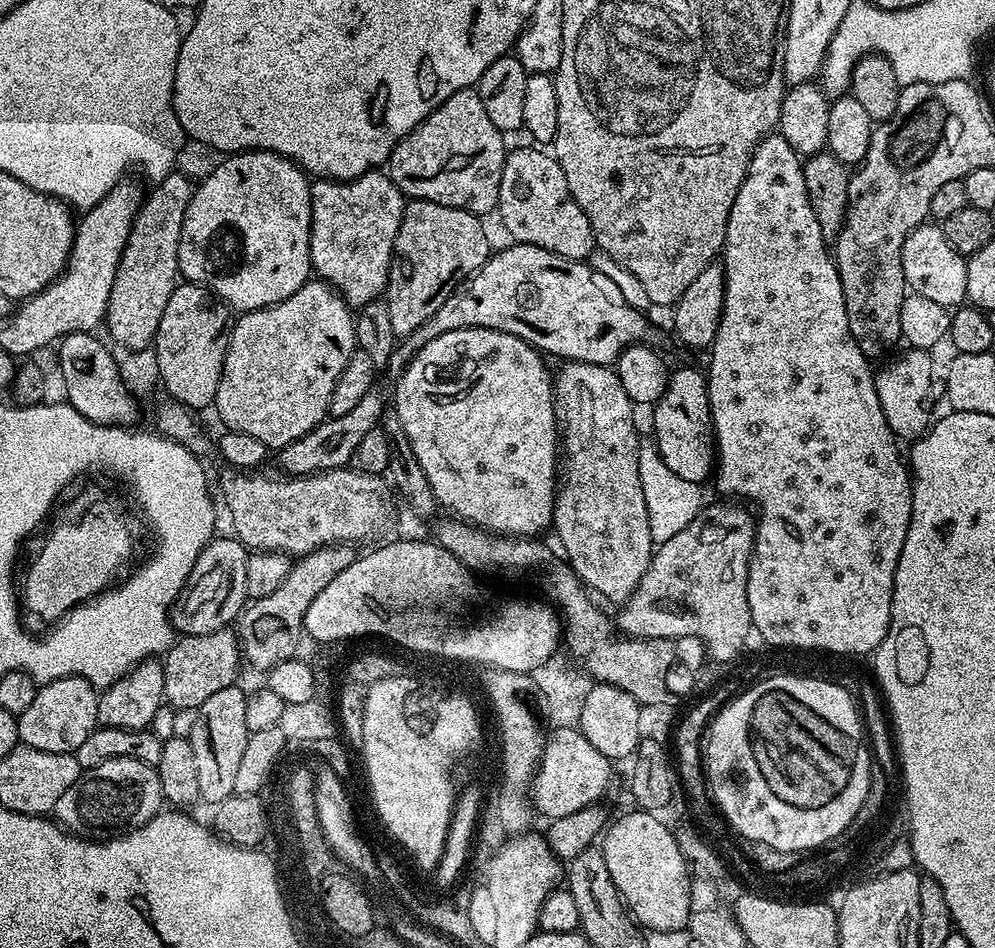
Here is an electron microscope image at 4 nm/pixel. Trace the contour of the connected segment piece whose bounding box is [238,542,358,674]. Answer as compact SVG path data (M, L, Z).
M348 542L325 544L322 548L315 548L299 557L289 567L286 578L270 594L262 598L252 600L249 608L240 616L240 628L238 627L238 639L243 659L252 668L257 668L260 674L267 673L280 660L288 660L297 655L296 647L300 644L306 610L310 610L310 602L356 561L357 549L351 548Z

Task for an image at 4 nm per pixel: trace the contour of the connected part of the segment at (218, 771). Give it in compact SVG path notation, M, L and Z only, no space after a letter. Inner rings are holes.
M233 686L218 690L218 694L206 698L206 702L202 702L202 706L195 709L196 721L192 724L190 739L194 746L194 762L198 766L200 800L209 800L209 805L218 805L234 793L238 765L242 763L242 753L246 750L248 741L247 701L248 692L240 689L240 686Z

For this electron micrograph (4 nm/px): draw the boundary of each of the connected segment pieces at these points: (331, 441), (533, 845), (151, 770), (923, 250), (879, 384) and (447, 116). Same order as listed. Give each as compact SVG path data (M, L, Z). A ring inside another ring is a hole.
M373 386L369 392L362 394L362 402L358 402L358 406L350 410L350 414L325 419L324 423L314 430L279 449L278 456L284 463L285 473L309 476L312 472L324 472L327 468L351 465L354 450L358 450L358 442L362 442L362 438L381 423L385 407L383 394L379 392L379 387Z
M535 830L507 839L492 854L493 856L482 864L478 874L488 876L490 896L494 908L498 910L498 922L522 924L526 918L532 918L532 921L539 925L542 906L548 895L557 887L559 878L561 881L562 861L554 855L547 839L541 833L539 836Z
M110 758L87 769L80 781L56 803L54 816L61 825L89 824L92 828L131 830L150 822L165 803L160 776L153 765L138 758ZM57 816L57 817L56 817Z
M932 222L919 224L904 240L900 265L904 271L904 283L915 295L930 298L930 302L938 302L938 306L949 310L955 310L967 301L966 260L954 250L954 246L950 246L943 227Z
M944 337L926 348L909 349L906 355L886 365L875 375L875 390L879 398L879 406L894 436L899 439L917 439L931 425L932 412L928 407L944 390L945 372L957 355L956 348L949 337Z
M475 87L463 88L438 105L408 136L392 148L386 171L405 197L429 200L483 217L497 207L506 155L505 133L490 122Z

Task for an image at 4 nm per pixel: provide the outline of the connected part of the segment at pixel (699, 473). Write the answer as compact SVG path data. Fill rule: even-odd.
M680 368L677 372L675 369L668 377L668 388L651 412L654 443L662 454L662 462L678 478L686 478L694 486L703 485L703 480L714 472L714 433L705 373L696 368Z

